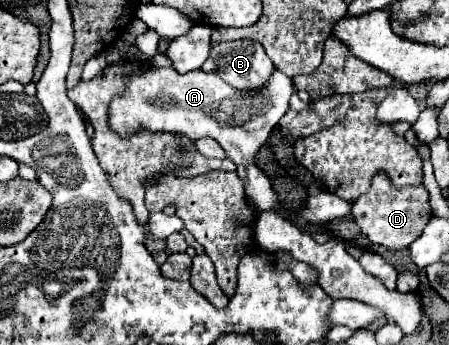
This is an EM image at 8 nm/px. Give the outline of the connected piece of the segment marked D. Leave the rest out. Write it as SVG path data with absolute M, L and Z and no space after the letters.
M376 178L372 188L352 204L352 216L360 226L360 232L364 232L370 238L370 242L392 250L402 250L408 248L422 234L424 226L432 216L432 210L424 186L396 190L390 188L390 184L384 178Z

